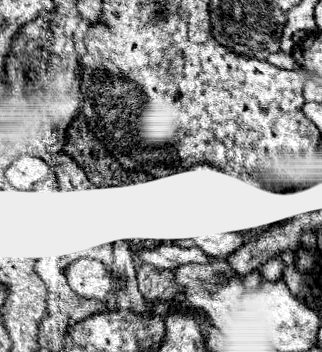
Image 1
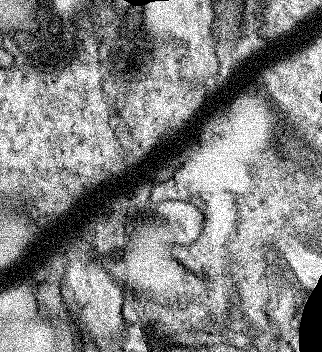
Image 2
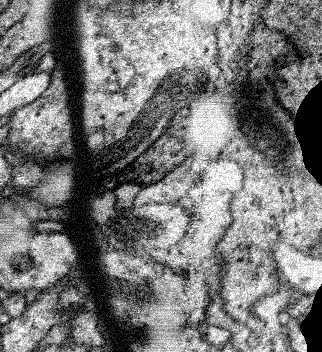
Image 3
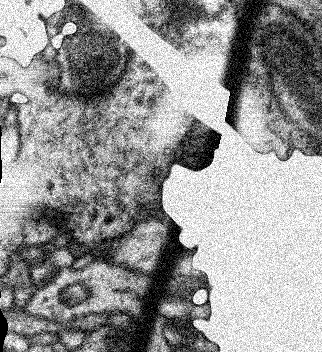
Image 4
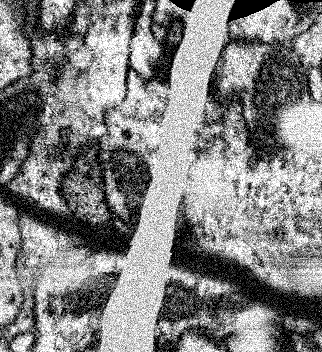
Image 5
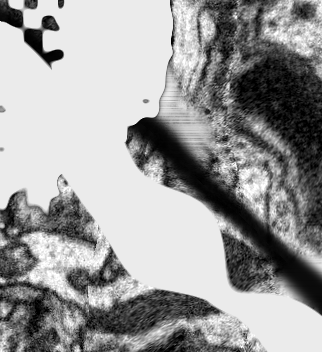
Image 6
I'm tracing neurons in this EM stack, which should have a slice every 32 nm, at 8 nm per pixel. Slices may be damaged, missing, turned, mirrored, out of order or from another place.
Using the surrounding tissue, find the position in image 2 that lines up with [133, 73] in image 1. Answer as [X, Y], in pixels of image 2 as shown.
[159, 119]

